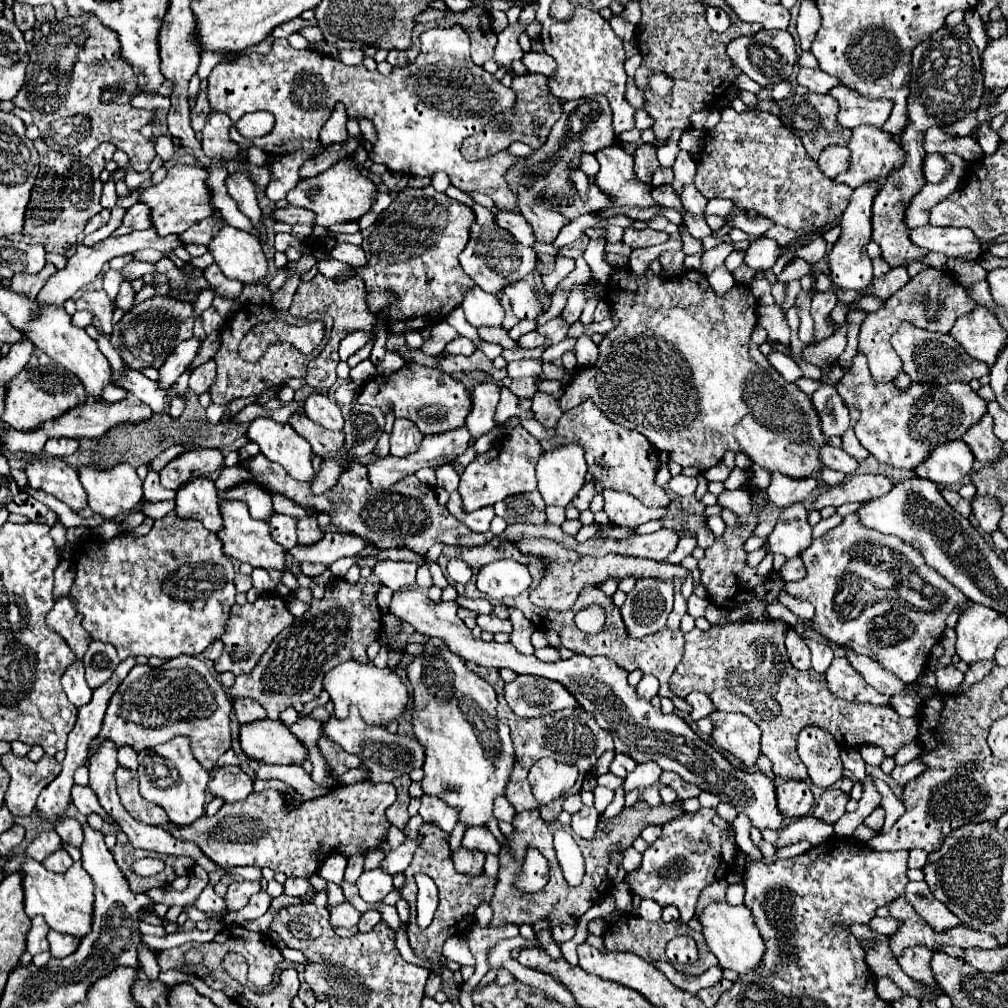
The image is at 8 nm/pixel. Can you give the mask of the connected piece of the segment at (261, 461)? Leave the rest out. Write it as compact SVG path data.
M258 453L256 457L248 457L240 463L242 469L246 469L254 481L262 487L268 487L270 491L274 493L280 493L292 501L296 501L298 505L304 505L304 507L314 507L316 511L322 511L322 513L328 513L332 517L332 525L336 525L338 529L346 531L346 533L354 533L354 535L360 535L364 539L370 539L370 543L374 543L378 549L392 549L392 547L408 547L420 555L424 555L434 543L446 543L446 545L464 545L464 547L472 547L472 545L482 545L482 543L488 543L492 537L490 531L486 533L474 533L470 531L466 525L458 523L450 511L446 507L442 507L438 501L436 501L436 491L430 487L430 485L424 485L418 481L416 475L410 475L386 489L374 489L370 487L370 479L368 479L368 469L364 465L358 463L358 469L346 469L342 471L342 475L338 477L338 483L330 489L330 491L324 491L322 495L314 495L312 493L312 481L296 481L292 479L290 475L286 475L286 471L282 471L282 465L278 463L272 463L268 461L262 453Z

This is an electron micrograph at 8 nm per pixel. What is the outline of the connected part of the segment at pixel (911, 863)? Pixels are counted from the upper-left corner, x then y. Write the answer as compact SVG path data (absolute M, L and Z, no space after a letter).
M912 849L912 851L910 851L910 859L908 859L908 867L922 869L924 863L926 863L926 857L928 857L926 851L922 851L922 849Z

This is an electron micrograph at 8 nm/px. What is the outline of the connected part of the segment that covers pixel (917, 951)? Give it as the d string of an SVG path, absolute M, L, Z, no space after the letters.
M910 947L904 951L902 959L898 959L902 971L914 979L916 983L924 985L926 989L930 991L940 991L936 979L934 979L934 973L932 973L932 965L930 965L930 959L932 959L932 951L926 949L926 947Z

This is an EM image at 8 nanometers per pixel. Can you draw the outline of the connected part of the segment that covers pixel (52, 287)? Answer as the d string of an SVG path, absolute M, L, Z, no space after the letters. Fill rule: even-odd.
M152 229L134 231L134 233L128 233L128 235L120 235L120 237L108 237L108 239L100 241L100 243L96 243L94 247L86 247L84 243L78 243L76 253L68 259L66 267L60 269L60 271L56 271L56 273L46 281L46 285L44 285L42 291L38 293L36 301L42 303L42 305L64 305L64 301L70 299L70 297L74 297L76 291L80 291L80 289L84 289L86 285L90 285L90 283L100 275L102 267L104 267L110 259L114 259L114 257L118 257L118 255L130 255L130 253L136 253L136 251L140 251L140 249L158 249L158 251L162 251L162 253L166 253L166 251L174 251L176 247L184 247L184 243L182 243L182 239L180 239L178 235L166 235L166 237L162 237L162 235L158 235L156 231L152 231Z

